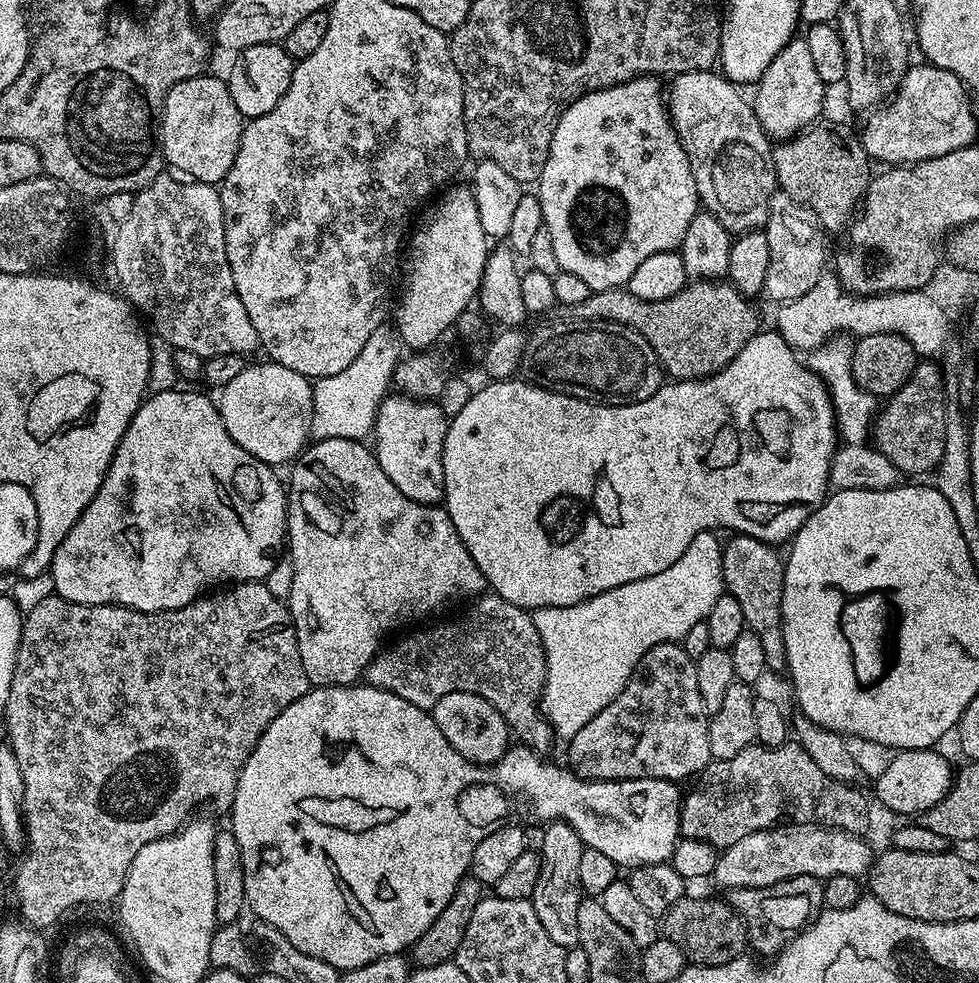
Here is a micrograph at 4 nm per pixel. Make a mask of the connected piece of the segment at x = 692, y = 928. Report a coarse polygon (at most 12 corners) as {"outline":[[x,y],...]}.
{"outline":[[685,895],[662,918],[687,963],[724,965],[747,949],[727,901]]}

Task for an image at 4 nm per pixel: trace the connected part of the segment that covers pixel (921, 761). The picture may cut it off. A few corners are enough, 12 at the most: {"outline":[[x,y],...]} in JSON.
{"outline":[[935,747],[905,748],[876,796],[902,818],[929,812],[954,768]]}

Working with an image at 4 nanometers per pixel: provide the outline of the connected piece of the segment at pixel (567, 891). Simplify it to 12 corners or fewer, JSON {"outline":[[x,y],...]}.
{"outline":[[569,824],[544,828],[530,897],[546,934],[580,943],[585,846]]}

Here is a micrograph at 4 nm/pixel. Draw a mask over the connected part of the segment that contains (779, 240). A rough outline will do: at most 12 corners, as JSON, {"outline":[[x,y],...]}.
{"outline":[[777,190],[768,203],[763,295],[781,305],[825,272],[816,216]]}

